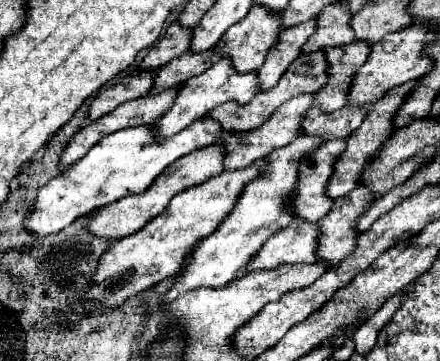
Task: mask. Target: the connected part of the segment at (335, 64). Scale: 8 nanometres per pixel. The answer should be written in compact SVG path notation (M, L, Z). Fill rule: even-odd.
M349 43L343 47L325 49L325 57L329 59L329 83L317 91L317 107L321 111L337 111L347 105L349 85L353 81L355 71L369 57L367 43Z

